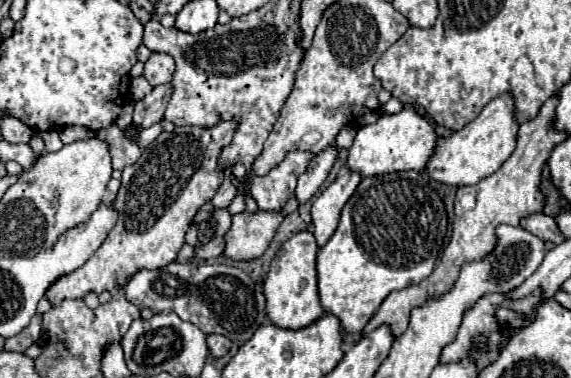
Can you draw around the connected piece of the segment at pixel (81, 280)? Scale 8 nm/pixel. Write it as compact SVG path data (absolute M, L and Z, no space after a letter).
M223 121L217 127L175 127L171 133L161 133L139 157L135 165L123 169L121 189L113 199L119 221L109 231L103 245L73 273L53 281L45 293L53 307L65 299L83 299L87 293L115 291L123 287L141 269L159 269L175 261L183 247L185 233L199 207L213 199L223 183L223 171L217 167L221 147L231 143L237 123Z

